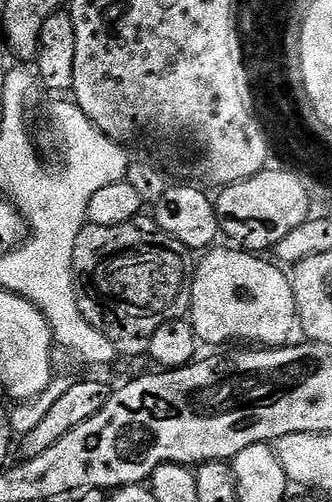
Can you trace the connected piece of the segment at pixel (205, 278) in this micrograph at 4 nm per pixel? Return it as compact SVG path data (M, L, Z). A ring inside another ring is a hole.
M247 249L216 250L209 250L203 256L205 259L201 263L197 262L194 267L190 322L196 330L197 340L204 344L224 343L227 339L253 339L256 342L253 344L263 345L268 349L285 346L291 340L288 338L291 337L292 330L295 332L298 327L294 289L285 268L275 262L267 263L264 257Z

